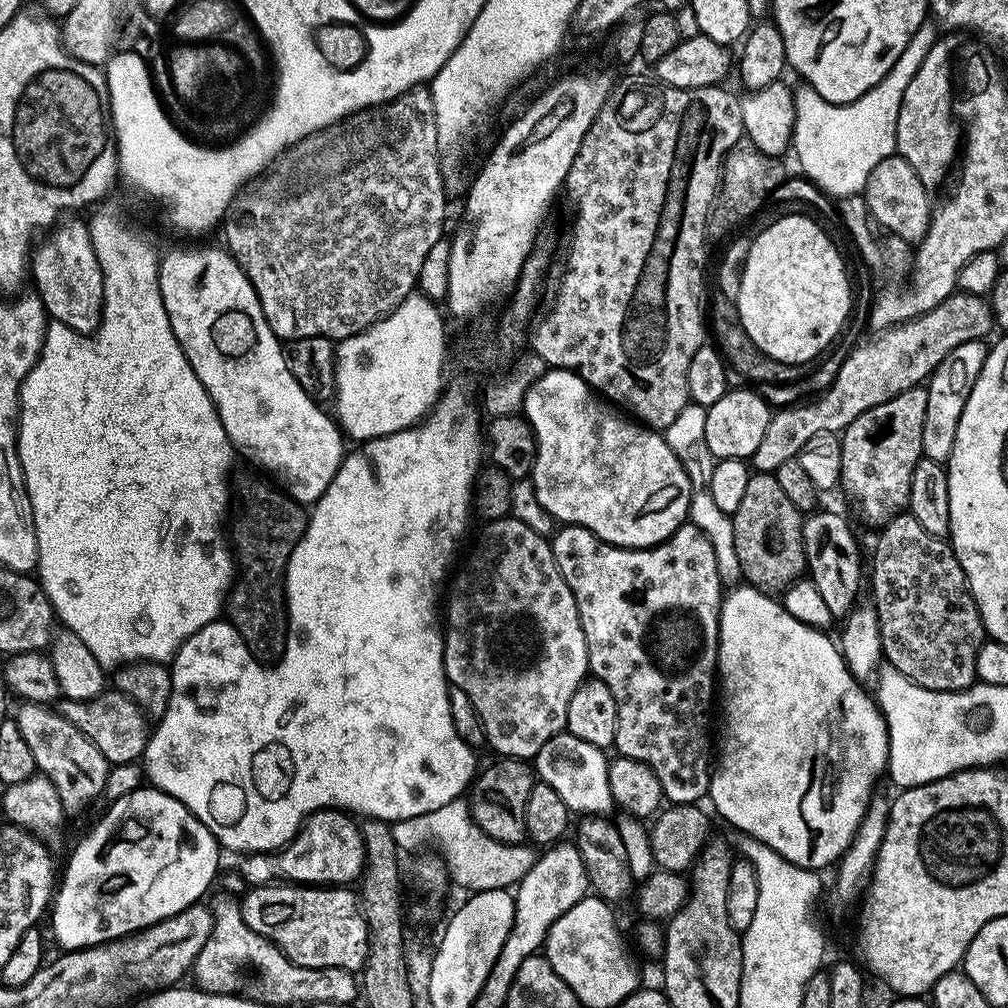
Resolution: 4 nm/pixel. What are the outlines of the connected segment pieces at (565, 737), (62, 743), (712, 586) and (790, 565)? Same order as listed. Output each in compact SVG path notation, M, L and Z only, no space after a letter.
M567 730L559 732L546 746L542 746L538 757L540 763L540 772L538 768L539 783L546 786L554 786L558 798L566 802L570 810L584 808L589 816L601 816L604 807L609 807L610 797L608 795L608 766L609 757L605 749L590 742L583 741L582 738L575 737Z
M27 702L21 705L14 713L18 730L22 730L22 738L26 738L30 754L34 754L39 775L54 782L54 790L58 790L58 798L62 798L65 813L80 812L90 807L100 795L103 797L108 786L110 765L98 746L82 734L78 726L60 716L55 707Z
M685 522L669 540L654 548L619 548L582 526L570 524L561 527L550 543L558 570L566 578L566 586L570 586L578 606L591 675L610 688L617 703L615 751L650 765L660 776L665 797L673 805L703 801L714 764L711 759L708 761L700 727L708 720L708 707L714 704L714 685L718 680L716 655L722 635L722 581L710 538L698 526Z
M753 471L746 482L742 502L731 518L740 575L751 587L765 594L783 594L793 581L805 575L808 559L802 538L804 516L790 502L782 486L778 486L775 474Z

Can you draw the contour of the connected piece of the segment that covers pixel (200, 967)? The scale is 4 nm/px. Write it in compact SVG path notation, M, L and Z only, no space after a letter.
M220 894L216 901L211 902L210 909L213 916L213 932L193 962L191 975L196 975L195 983L205 992L223 992L248 997L248 988L254 986L254 978L243 976L240 971L243 968L251 970L256 965L256 960L264 958L264 946L268 940L262 934L250 930L250 926L246 926L242 918L240 900L235 895Z

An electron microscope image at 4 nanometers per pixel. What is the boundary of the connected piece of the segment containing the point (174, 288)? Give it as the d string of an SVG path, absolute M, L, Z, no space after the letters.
M223 247L220 248L172 248L168 253L163 253L163 255L160 256L160 289L162 290L162 302L166 306L166 314L170 318L170 326L174 330L174 338L178 338L178 342L182 346L182 350L186 354L186 358L194 370L194 374L202 382L202 386L206 386L206 390L210 394L210 398L214 402L214 406L222 418L222 426L230 438L233 449L235 449L239 455L241 452L250 463L257 464L262 471L269 472L269 474L277 480L275 483L279 485L287 495L291 496L296 503L311 506L322 498L322 494L326 494L326 486L330 486L334 474L340 469L340 464L343 462L346 455L346 447L344 448L345 437L342 435L337 421L333 419L329 413L328 417L327 414L320 409L323 407L321 407L317 401L311 400L306 394L306 390L302 390L302 386L298 386L294 374L290 374L288 362L284 359L282 341L280 337L274 334L274 330L270 330L270 326L266 322L266 314L262 314L260 299L254 290L254 286L250 282L250 278L246 278L246 274L240 269L240 263L234 259L232 253L225 250Z

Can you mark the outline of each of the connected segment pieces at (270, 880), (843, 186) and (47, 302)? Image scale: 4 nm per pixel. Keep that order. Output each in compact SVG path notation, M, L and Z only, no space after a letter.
M335 808L312 813L300 826L294 839L279 851L254 852L243 857L238 865L245 885L263 886L291 882L296 886L344 886L355 881L364 871L364 839L357 821Z
M930 20L920 24L911 36L906 49L882 82L876 83L870 91L852 103L834 104L826 102L812 86L799 81L793 87L795 98L795 130L792 152L809 183L829 197L844 199L854 194L862 194L874 166L886 157L895 155L897 140L898 111L906 87L910 86L919 66L925 61L938 39L937 25Z
M76 218L57 223L43 237L45 240L41 239L35 245L30 257L30 280L36 283L35 295L39 296L55 323L65 324L70 326L70 330L90 336L104 321L104 275L94 254L94 242L90 242L87 223L83 219L72 219Z

